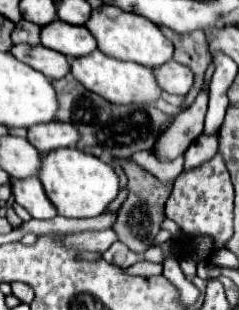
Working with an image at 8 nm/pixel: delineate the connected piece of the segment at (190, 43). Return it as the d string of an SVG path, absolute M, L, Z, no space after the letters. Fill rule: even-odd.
M160 27L162 33L174 43L176 51L174 51L174 61L182 63L182 65L188 65L196 79L194 79L194 87L188 91L186 95L186 103L184 107L188 107L196 95L200 93L200 87L202 87L202 77L204 77L204 71L208 69L208 65L212 63L212 57L210 57L210 51L208 51L208 41L206 41L206 35L202 31L196 31L196 33L188 33L188 35L180 35L180 33L174 33L166 27Z

